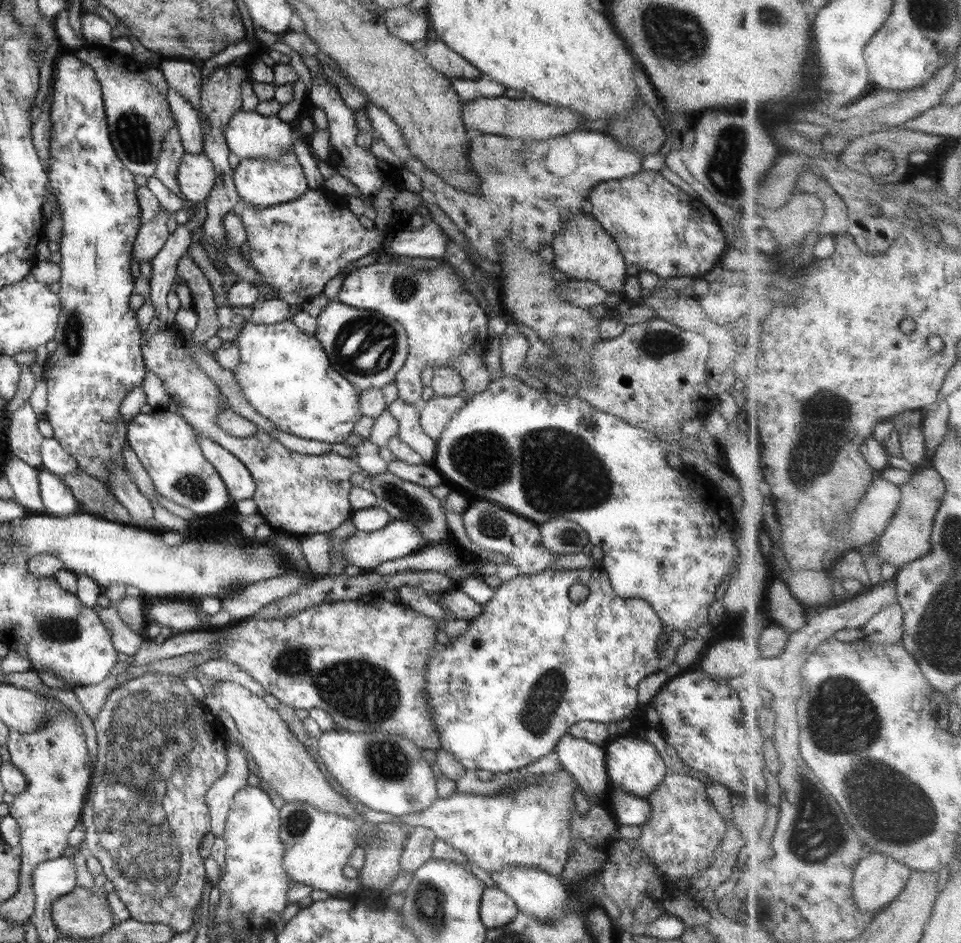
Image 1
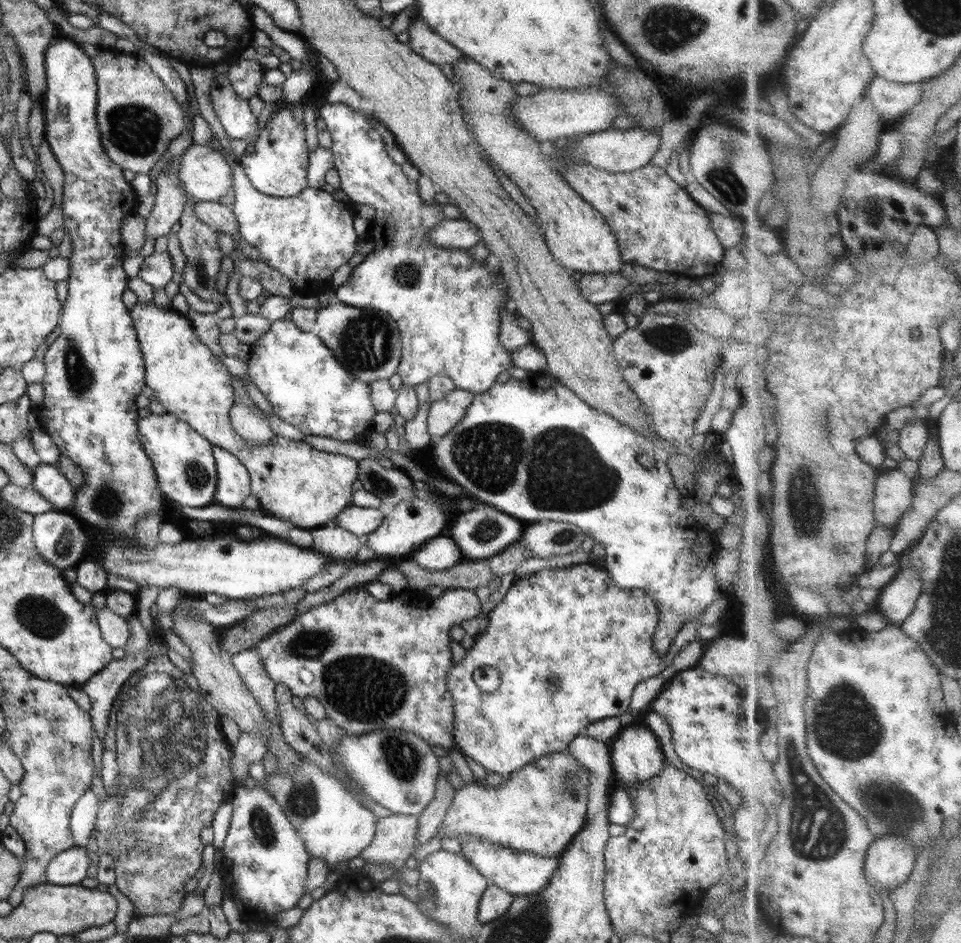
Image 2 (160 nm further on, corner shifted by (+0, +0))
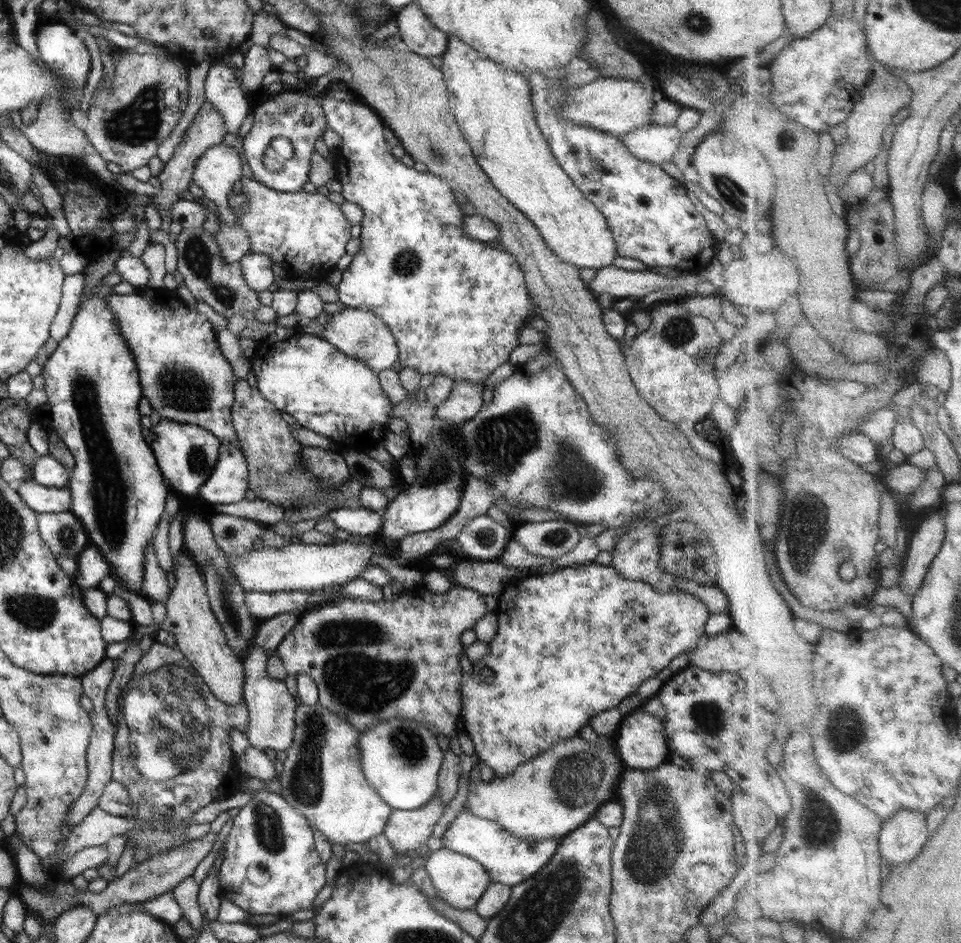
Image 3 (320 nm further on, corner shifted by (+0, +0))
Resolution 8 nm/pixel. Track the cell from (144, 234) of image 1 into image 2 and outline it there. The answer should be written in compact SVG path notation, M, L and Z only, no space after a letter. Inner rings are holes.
M178 159L176 162L172 162L170 167L172 167L170 168L170 172L166 176L159 176L155 182L157 186L155 190L156 202L150 217L146 219L145 231L147 237L152 236L152 238L157 239L158 237L167 235L172 230L172 226L180 221L184 207L186 207L186 198L184 198L184 195L187 192L178 176Z

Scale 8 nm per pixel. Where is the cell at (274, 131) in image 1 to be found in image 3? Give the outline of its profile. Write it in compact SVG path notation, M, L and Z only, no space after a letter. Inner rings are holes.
M214 63L205 78L205 100L211 102L222 114L228 133L236 133L242 121L254 106L240 87L230 69L224 63Z

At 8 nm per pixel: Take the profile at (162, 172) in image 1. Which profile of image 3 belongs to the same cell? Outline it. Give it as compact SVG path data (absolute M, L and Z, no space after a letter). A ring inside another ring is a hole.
M202 227L184 228L175 237L174 243L178 253L177 271L182 274L183 284L197 301L206 302L227 319L233 316L253 318L255 310L261 305L258 292L246 284L240 264L228 264L224 260L221 248L210 233Z

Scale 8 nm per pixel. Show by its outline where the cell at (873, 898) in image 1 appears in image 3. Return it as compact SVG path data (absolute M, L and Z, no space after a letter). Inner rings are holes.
M914 809L900 811L883 826L883 860L887 860L891 868L912 862L922 854L931 839L930 829L926 813Z

